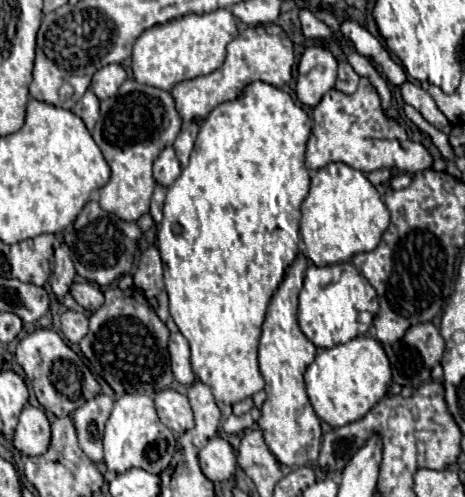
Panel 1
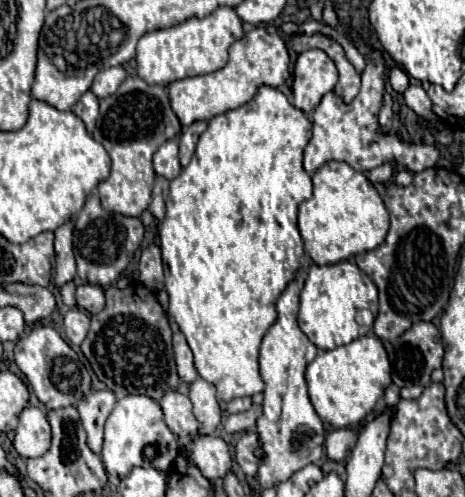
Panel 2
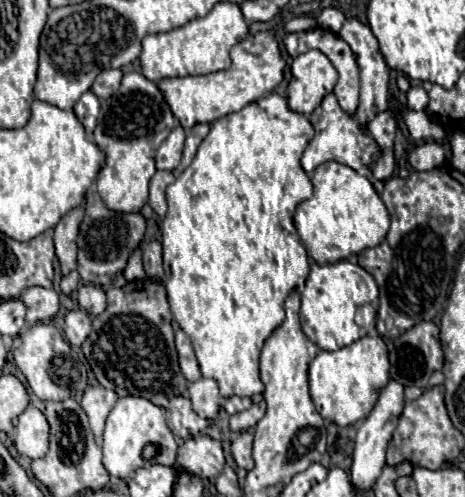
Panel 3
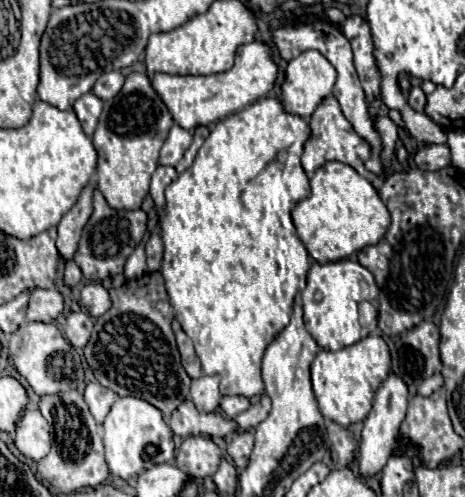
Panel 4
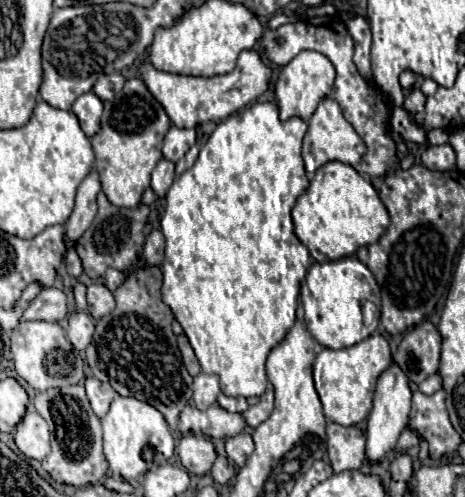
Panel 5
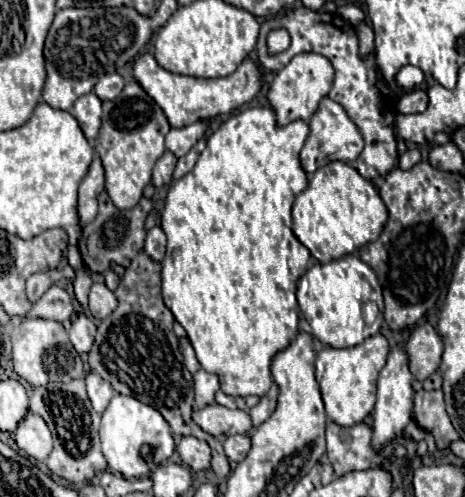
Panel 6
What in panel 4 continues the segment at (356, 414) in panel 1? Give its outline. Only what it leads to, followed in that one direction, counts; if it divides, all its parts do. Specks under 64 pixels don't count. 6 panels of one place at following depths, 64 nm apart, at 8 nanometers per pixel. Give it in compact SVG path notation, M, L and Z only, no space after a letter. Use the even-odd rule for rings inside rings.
M366 336L338 352L328 350L318 352L318 356L312 362L310 374L312 390L318 400L322 416L340 426L362 422L372 408L376 388L386 380L388 372L390 372L390 352L380 336Z

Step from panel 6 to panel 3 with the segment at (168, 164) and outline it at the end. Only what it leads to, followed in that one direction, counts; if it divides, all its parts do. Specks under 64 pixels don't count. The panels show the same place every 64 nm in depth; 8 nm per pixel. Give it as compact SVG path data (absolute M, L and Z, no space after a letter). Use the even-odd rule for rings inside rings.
M156 172L150 182L150 200L148 204L152 210L162 218L166 214L166 188L172 184L174 174L172 172Z

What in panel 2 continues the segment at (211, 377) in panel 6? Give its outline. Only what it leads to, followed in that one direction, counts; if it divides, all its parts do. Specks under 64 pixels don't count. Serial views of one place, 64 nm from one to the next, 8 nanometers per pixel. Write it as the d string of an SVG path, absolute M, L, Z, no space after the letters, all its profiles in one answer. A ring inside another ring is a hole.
M196 380L190 384L190 400L194 404L194 416L200 422L198 434L212 434L220 424L220 406L216 400L216 388L206 380Z

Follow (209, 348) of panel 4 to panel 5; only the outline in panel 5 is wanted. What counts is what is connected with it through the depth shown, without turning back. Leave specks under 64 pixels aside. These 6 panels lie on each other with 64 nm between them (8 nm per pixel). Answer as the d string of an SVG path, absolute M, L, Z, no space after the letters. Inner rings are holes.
M256 102L248 108L244 108L242 112L228 116L224 122L220 122L216 126L216 130L210 134L206 144L202 146L196 164L188 172L178 176L166 192L166 210L164 210L164 216L161 217L160 221L160 230L166 238L166 256L164 256L162 262L164 302L172 308L176 320L184 328L184 334L188 336L188 340L190 340L190 344L192 344L192 348L194 348L194 352L200 360L202 370L206 374L220 376L220 388L226 396L248 398L248 396L262 396L264 394L264 390L268 386L266 370L264 370L266 356L280 340L284 340L286 332L292 328L292 324L296 320L298 292L300 292L300 287L310 266L308 248L295 235L291 216L292 206L294 206L296 198L308 188L308 178L306 178L304 162L302 162L302 156L300 156L302 138L304 138L306 130L308 130L308 126L302 118L288 118L288 120L282 122L278 118L278 106L274 102Z

